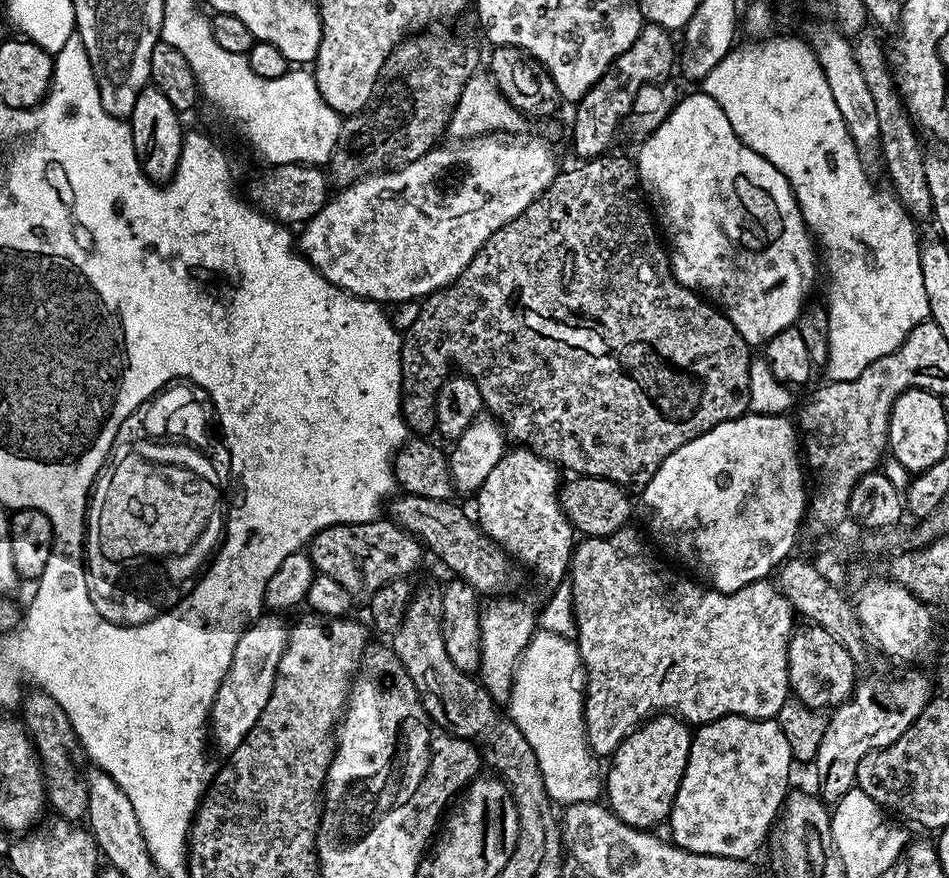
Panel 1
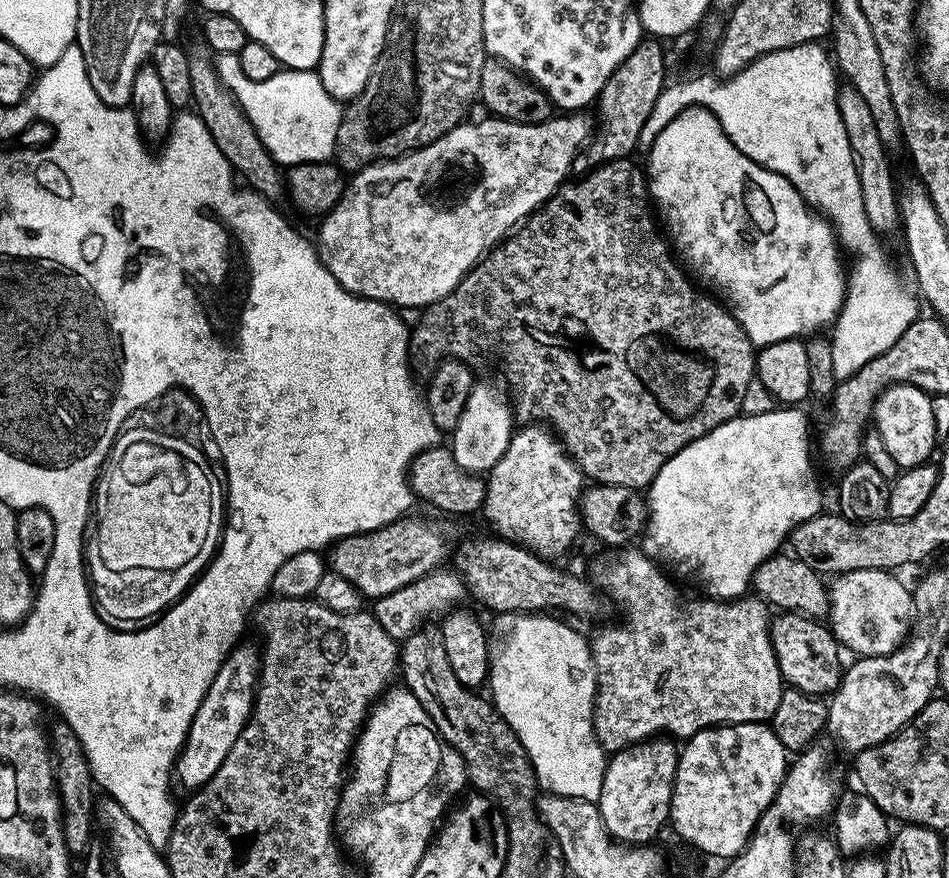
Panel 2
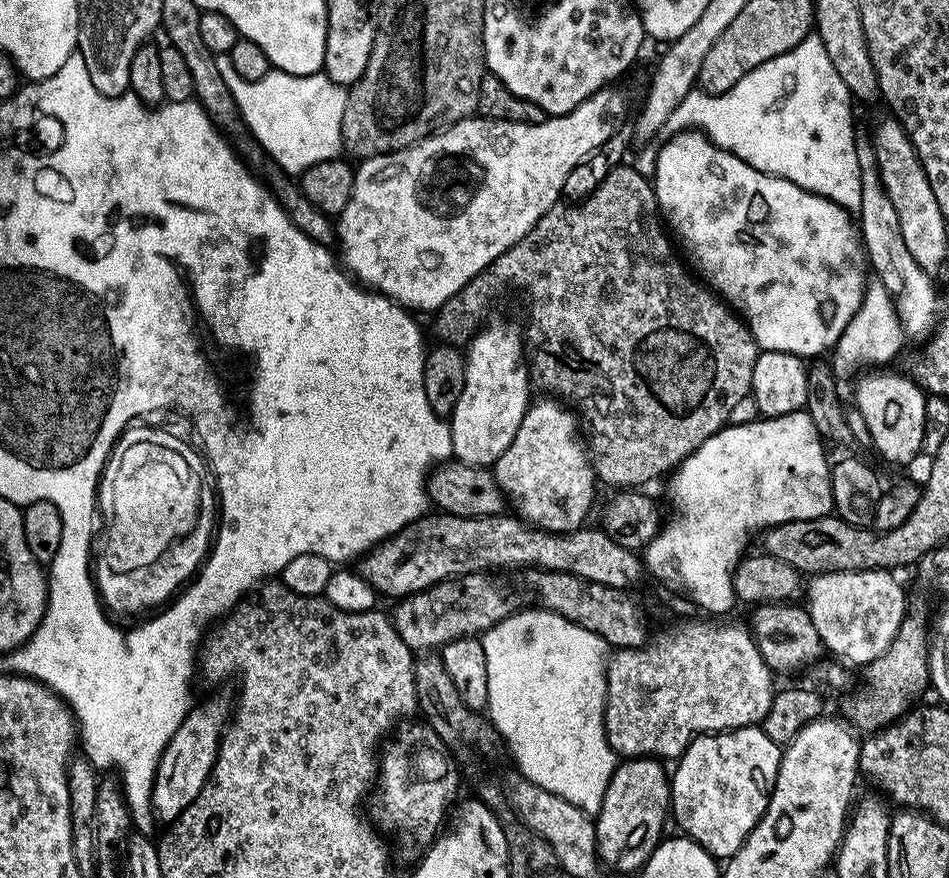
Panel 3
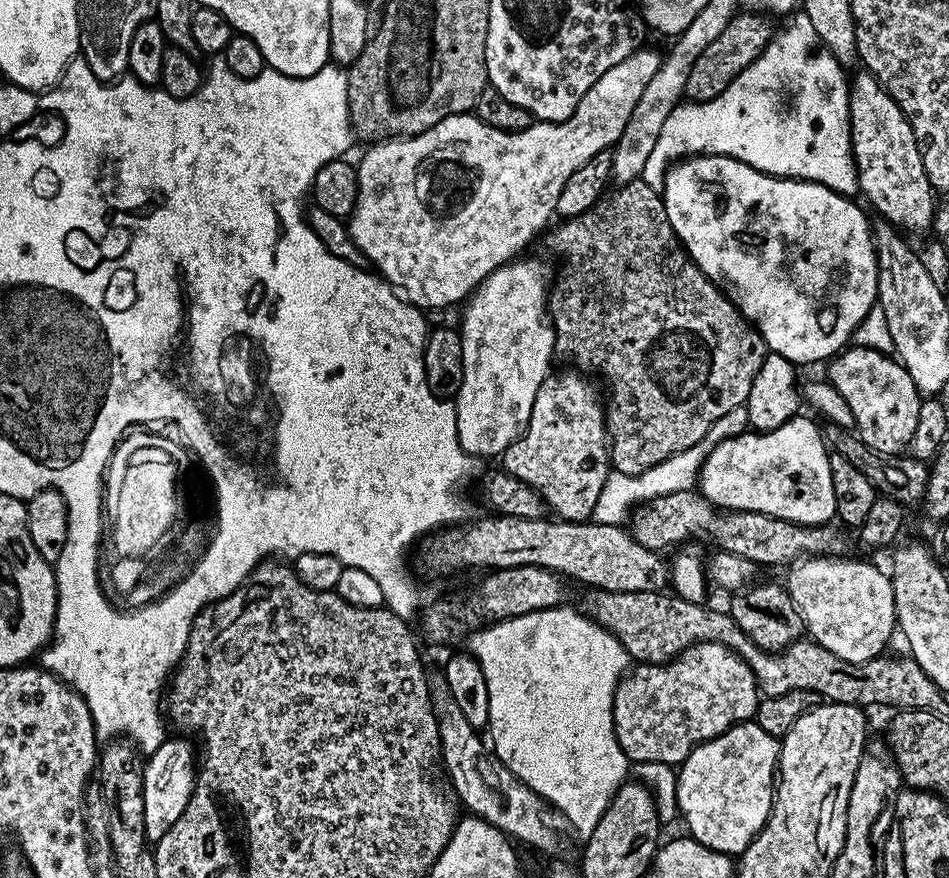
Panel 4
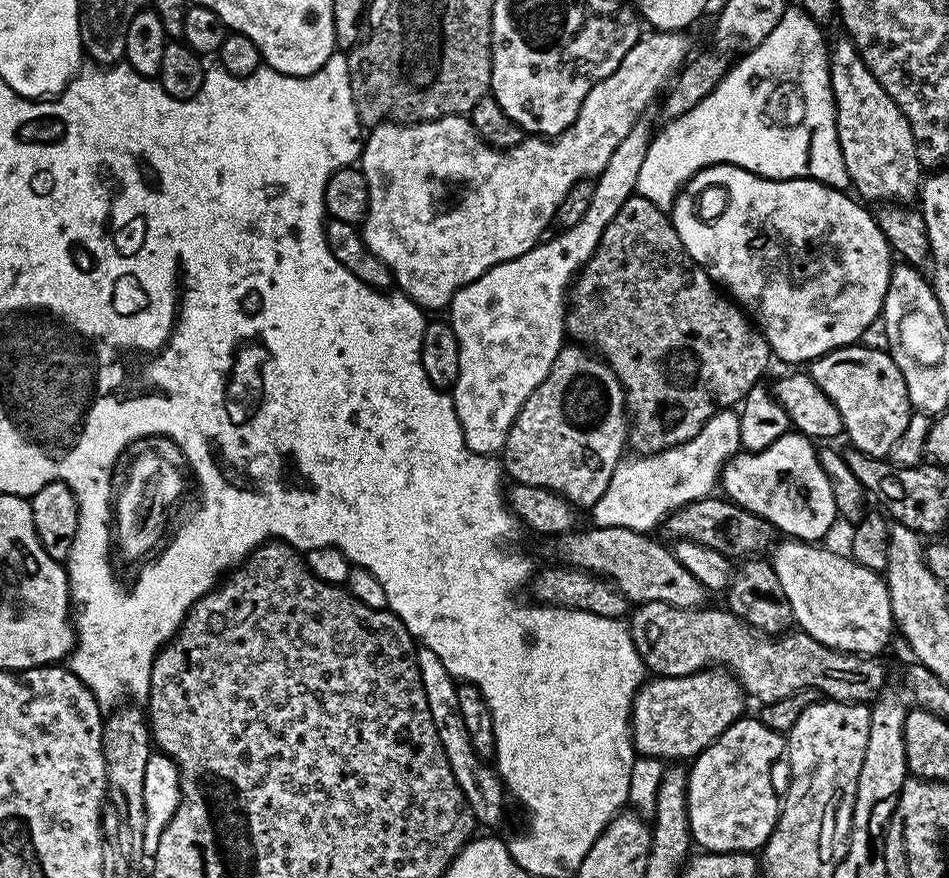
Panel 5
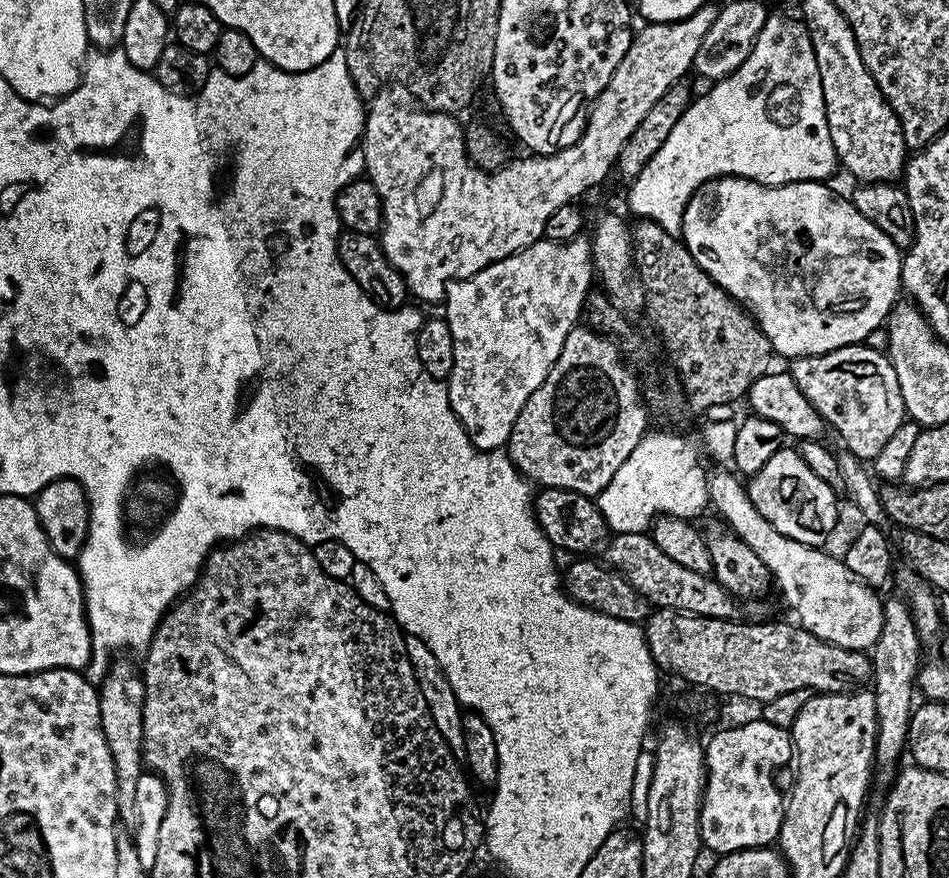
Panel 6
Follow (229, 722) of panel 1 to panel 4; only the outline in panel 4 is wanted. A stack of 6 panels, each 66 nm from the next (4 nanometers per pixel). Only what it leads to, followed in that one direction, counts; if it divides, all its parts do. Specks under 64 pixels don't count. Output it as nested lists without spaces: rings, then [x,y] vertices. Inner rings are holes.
[[[166,738],[162,746],[147,757],[144,764],[144,835],[149,841],[160,840],[162,834],[182,818],[182,810],[186,810],[196,785],[197,771],[198,752],[188,740]]]

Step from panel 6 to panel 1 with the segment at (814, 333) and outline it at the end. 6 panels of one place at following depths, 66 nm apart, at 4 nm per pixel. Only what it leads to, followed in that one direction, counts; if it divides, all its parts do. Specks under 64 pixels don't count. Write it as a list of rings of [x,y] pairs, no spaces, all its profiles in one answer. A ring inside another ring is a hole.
[[[696,90],[689,96],[683,96],[681,95],[673,105],[672,113],[649,136],[643,137],[641,144],[644,145],[641,146],[640,153],[634,156],[636,174],[640,177],[643,195],[650,201],[655,215],[658,217],[659,227],[666,237],[666,244],[670,249],[672,273],[676,281],[682,286],[700,293],[719,308],[725,318],[732,323],[734,330],[738,330],[738,334],[742,334],[742,338],[749,346],[756,346],[756,344],[763,346],[782,330],[793,327],[796,319],[799,318],[809,299],[809,297],[807,298],[808,291],[812,288],[812,279],[816,276],[816,268],[818,272],[818,248],[814,243],[812,233],[804,225],[796,195],[792,193],[788,179],[774,165],[766,162],[766,158],[762,158],[762,154],[750,150],[750,146],[742,143],[738,134],[734,134],[734,126],[730,126],[730,118],[726,118],[726,110],[722,110],[722,106],[718,106],[718,102],[714,102],[714,98],[710,98],[702,90]]]

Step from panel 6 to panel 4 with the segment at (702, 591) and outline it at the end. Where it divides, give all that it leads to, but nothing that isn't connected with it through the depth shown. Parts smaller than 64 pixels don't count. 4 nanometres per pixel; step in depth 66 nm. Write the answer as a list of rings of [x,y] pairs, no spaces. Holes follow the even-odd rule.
[[[496,516],[492,520],[476,520],[473,524],[449,526],[423,537],[420,548],[420,568],[432,576],[448,576],[451,572],[464,572],[467,568],[517,568],[518,566],[538,566],[567,578],[577,580],[583,586],[601,588],[611,592],[664,592],[670,584],[670,568],[661,553],[642,546],[632,537],[627,527],[602,525],[582,520],[561,520],[545,518],[510,518]]]

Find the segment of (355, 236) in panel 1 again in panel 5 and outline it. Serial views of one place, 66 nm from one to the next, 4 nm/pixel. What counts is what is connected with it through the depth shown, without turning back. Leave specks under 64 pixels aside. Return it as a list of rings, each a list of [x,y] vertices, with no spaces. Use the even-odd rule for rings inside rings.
[[[652,30],[649,33],[649,36],[648,33],[641,35],[640,40],[630,50],[630,54],[626,54],[626,58],[622,58],[618,70],[614,70],[614,74],[610,74],[610,78],[602,78],[602,82],[598,82],[594,86],[594,90],[590,90],[590,94],[586,94],[586,98],[582,102],[582,110],[578,110],[578,118],[558,137],[525,138],[521,144],[516,144],[512,148],[503,150],[492,148],[474,130],[471,119],[464,116],[443,116],[437,120],[422,120],[419,124],[385,122],[375,125],[369,131],[372,132],[369,136],[367,133],[358,161],[358,167],[363,172],[368,187],[368,213],[364,215],[362,221],[362,235],[369,250],[378,254],[378,258],[382,258],[382,262],[386,262],[386,266],[392,272],[395,287],[403,295],[425,310],[431,310],[431,308],[447,309],[452,303],[452,295],[457,290],[464,288],[470,282],[474,282],[482,274],[486,274],[486,270],[526,254],[538,243],[541,237],[545,235],[543,232],[547,230],[548,223],[550,225],[553,223],[558,210],[558,202],[562,202],[562,198],[566,198],[568,191],[578,181],[599,176],[600,171],[606,166],[606,162],[610,162],[610,154],[614,154],[614,150],[618,150],[618,142],[622,142],[622,138],[626,138],[626,134],[630,134],[630,126],[634,126],[634,122],[645,115],[644,110],[648,103],[656,95],[655,100],[661,95],[662,89],[660,90],[660,87],[665,83],[664,88],[673,79],[677,69],[685,63],[689,52],[688,40],[684,37],[683,31],[661,32]]]

